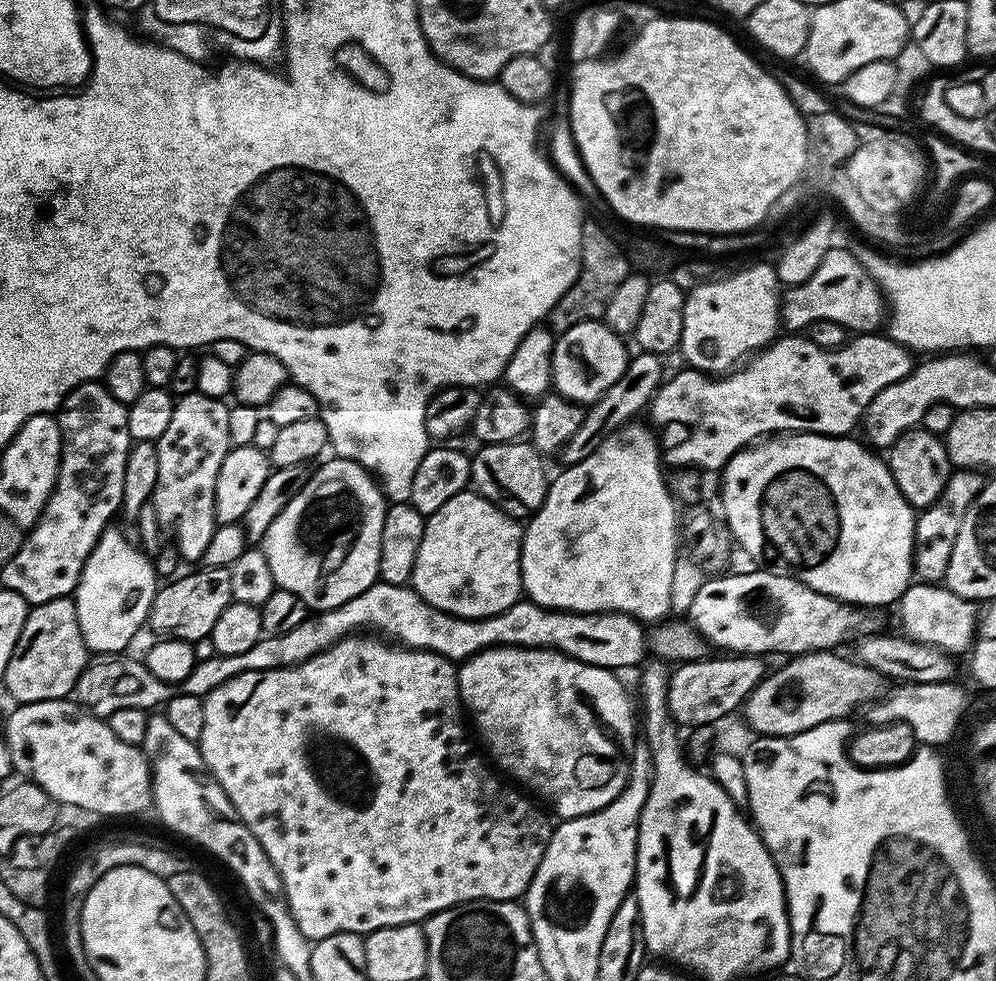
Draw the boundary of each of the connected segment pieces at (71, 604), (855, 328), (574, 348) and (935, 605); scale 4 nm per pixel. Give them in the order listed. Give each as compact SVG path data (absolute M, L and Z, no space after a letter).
M63 596L50 602L29 607L28 617L21 633L18 646L10 656L2 685L16 704L46 702L71 697L82 670L89 662L90 653L78 626L75 599Z
M834 246L822 258L818 270L806 278L806 282L791 285L780 297L780 323L789 333L803 333L814 322L838 322L849 333L852 334L872 334L877 331L876 328L885 323L886 320L886 297L880 291L880 287L874 282L874 278L864 268L859 255L855 251L847 252L840 246Z
M603 320L578 322L570 330L556 336L556 345L552 347L552 382L551 387L559 396L581 406L591 406L602 399L606 390L626 374L630 351L625 337L620 336Z
M913 582L894 605L896 616L900 619L899 631L907 636L909 640L917 640L919 644L929 644L935 648L941 648L949 654L956 652L967 653L976 639L978 627L978 604L977 601L967 600L958 594L954 594L947 588L936 582Z

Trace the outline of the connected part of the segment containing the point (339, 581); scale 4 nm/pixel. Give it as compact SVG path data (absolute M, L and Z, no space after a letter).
M325 459L325 464L309 475L302 490L298 490L298 494L286 502L282 514L270 522L270 530L266 530L262 541L266 562L270 562L270 574L274 574L276 587L302 598L306 607L316 612L325 612L342 606L342 602L350 602L350 598L358 598L362 590L377 583L380 575L382 522L386 507L381 485L358 462L331 459Z

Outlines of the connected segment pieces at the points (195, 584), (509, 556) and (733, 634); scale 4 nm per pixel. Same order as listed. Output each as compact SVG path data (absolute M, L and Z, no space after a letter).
M197 568L197 572L180 576L157 591L146 624L149 629L152 627L154 631L160 632L156 634L161 637L194 641L211 636L214 622L218 622L222 610L226 610L226 606L233 603L227 568Z
M475 490L460 491L426 516L422 546L418 546L418 558L414 558L410 587L423 600L430 602L430 606L458 618L481 620L502 614L502 610L510 610L510 606L522 598L524 583L520 573L520 555L523 541L524 528L517 517L506 514Z
M755 570L756 572L736 572L733 576L724 576L725 574L717 575L715 578L708 578L708 581L697 590L692 596L692 601L688 604L687 619L690 621L693 628L697 628L701 636L708 641L713 649L721 648L719 651L724 654L743 654L746 656L758 656L761 658L767 657L767 652L785 652L785 657L791 658L800 656L808 652L826 652L829 650L836 650L840 647L839 644L844 644L855 641L862 636L871 636L879 633L880 628L884 624L884 620L879 615L879 611L857 606L855 604L848 604L845 600L839 600L833 596L827 596L821 592L816 592L810 586L806 586L802 582L798 582L792 576L783 576L777 572L769 572L767 570Z

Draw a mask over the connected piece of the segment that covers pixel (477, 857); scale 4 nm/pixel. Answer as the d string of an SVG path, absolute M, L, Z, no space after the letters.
M349 634L306 662L289 668L243 672L203 697L206 726L202 726L198 747L204 764L222 786L226 798L230 798L250 834L254 834L262 850L266 850L274 870L278 870L290 914L308 940L315 942L330 938L330 934L367 934L386 926L420 924L436 912L469 904L472 900L516 900L523 897L530 886L551 838L553 825L548 824L547 818L527 800L529 797L523 791L507 788L503 784L505 781L491 767L488 769L472 749L464 729L466 716L460 703L457 671L457 665L445 656L393 646L372 634Z

